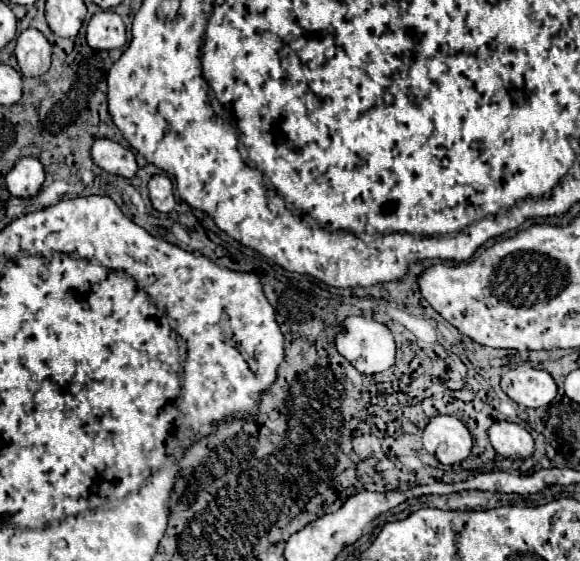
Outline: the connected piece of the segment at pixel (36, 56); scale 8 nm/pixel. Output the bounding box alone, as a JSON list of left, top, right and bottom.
[16,29,52,77]

